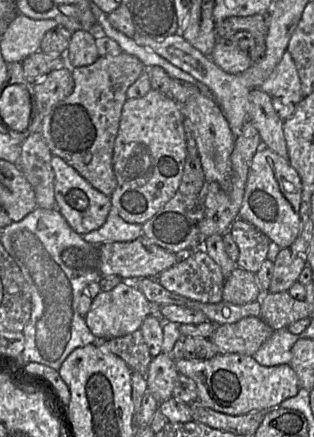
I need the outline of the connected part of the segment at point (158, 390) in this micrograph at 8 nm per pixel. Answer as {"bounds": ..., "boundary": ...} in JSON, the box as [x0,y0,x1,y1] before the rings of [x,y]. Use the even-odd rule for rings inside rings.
{"bounds":[146,354,178,403],"boundary":[[[158,354],[152,358],[146,375],[148,392],[159,403],[168,400],[172,397],[178,376],[175,360],[171,355]]]}

